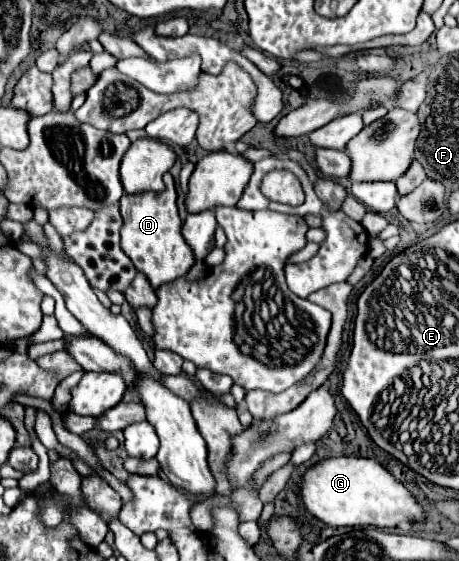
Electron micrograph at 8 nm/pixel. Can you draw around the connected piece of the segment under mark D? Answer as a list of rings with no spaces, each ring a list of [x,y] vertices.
[[[170,173],[164,175],[164,183],[166,183],[166,191],[162,193],[144,191],[144,193],[134,193],[134,195],[124,195],[120,199],[120,213],[124,219],[124,225],[120,229],[122,251],[132,259],[134,267],[148,277],[154,289],[178,277],[184,277],[188,269],[196,263],[194,251],[190,249],[190,245],[184,243],[182,231],[180,231],[182,221],[178,215],[176,189],[174,189],[174,179]]]

